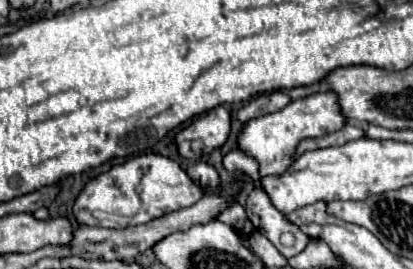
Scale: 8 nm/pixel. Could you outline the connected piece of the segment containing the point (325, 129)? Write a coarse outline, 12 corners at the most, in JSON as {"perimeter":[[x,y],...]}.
{"perimeter":[[333,92],[251,118],[237,146],[283,174],[303,138],[343,128]]}

